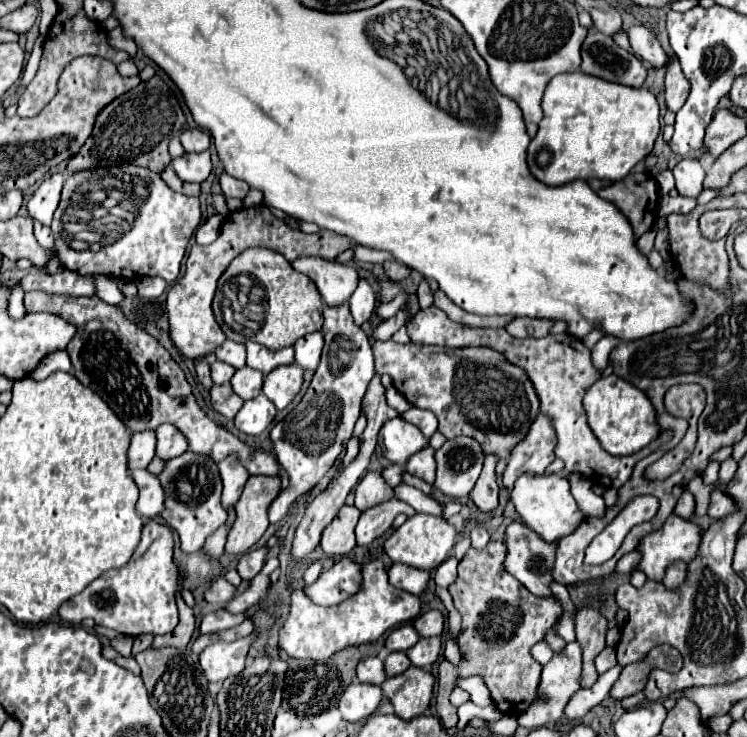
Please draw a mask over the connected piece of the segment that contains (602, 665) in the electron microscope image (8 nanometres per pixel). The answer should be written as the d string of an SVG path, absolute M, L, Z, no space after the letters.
M605 648L605 650L595 658L595 666L597 666L597 672L599 672L599 674L607 672L607 670L613 668L615 664L617 664L617 660L615 660L615 650L613 650L613 648Z

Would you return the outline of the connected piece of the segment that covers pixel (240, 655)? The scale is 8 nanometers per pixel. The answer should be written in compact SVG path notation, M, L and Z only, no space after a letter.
M251 634L235 642L215 642L207 646L201 656L201 670L209 682L223 682L229 676L237 676L245 668L245 656L257 634Z

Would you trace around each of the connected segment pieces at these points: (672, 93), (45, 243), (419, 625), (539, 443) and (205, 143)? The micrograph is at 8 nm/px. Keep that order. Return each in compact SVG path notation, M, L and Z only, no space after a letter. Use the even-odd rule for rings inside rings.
M669 58L667 66L665 66L665 100L667 100L667 108L677 112L685 100L689 96L689 82L683 76L677 58Z
M35 220L33 232L35 232L37 242L39 242L43 248L51 248L51 246L53 246L53 234L51 234L51 228L49 228L49 226L43 226L41 222Z
M427 610L423 614L419 614L413 620L413 628L419 632L419 636L423 638L431 638L431 636L441 636L443 632L443 614L439 610Z
M539 414L537 420L531 424L527 438L521 442L521 446L515 446L515 450L511 452L509 464L503 472L505 490L511 492L511 486L523 474L541 476L555 458L553 448L555 448L555 432L551 430L551 420Z
M189 128L181 134L181 144L183 144L185 152L203 152L209 148L211 136L209 136L209 132L205 132L201 128Z

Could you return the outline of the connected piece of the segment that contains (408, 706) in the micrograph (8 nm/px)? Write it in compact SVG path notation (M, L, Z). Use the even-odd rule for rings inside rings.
M409 666L407 672L395 678L387 678L381 684L383 692L387 694L395 708L395 714L403 720L411 720L429 708L433 686L435 686L433 674L415 666Z

